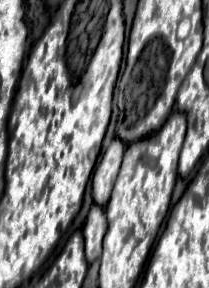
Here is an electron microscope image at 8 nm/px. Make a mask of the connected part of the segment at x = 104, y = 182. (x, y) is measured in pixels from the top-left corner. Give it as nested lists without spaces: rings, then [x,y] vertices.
[[[114,138],[110,142],[110,146],[106,148],[106,152],[102,154],[98,168],[94,170],[94,176],[92,176],[92,196],[94,196],[96,204],[108,202],[114,180],[118,176],[118,168],[122,164],[124,148],[126,148],[126,144],[120,138]]]

